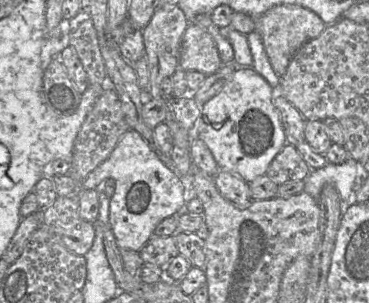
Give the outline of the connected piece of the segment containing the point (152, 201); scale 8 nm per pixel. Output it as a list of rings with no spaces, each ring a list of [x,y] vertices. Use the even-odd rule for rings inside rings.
[[[129,129],[121,137],[110,156],[79,186],[86,190],[100,188],[100,184],[106,179],[115,181],[115,192],[110,199],[109,222],[120,250],[139,251],[153,236],[155,228],[162,220],[178,213],[182,207],[186,207],[181,176],[176,169],[167,166],[158,153],[135,130]]]

